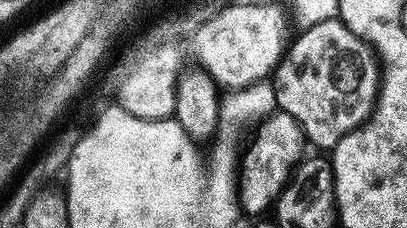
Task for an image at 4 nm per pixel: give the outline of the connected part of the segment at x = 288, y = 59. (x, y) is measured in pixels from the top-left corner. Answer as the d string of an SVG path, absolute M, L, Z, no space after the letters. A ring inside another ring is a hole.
M334 19L332 21L316 21L315 24L302 28L300 32L301 34L299 34L290 45L288 42L287 48L284 50L283 56L281 60L278 61L276 70L271 77L273 92L277 94L276 108L282 113L291 115L291 119L295 119L301 124L301 129L305 132L310 146L318 145L318 147L321 148L318 150L331 151L337 146L339 139L345 136L350 129L354 128L355 120L353 121L353 112L360 107L362 102L369 105L376 100L376 95L379 91L379 63L375 58L372 48L366 44L365 40L362 39L362 37L354 35L354 33L339 19Z

